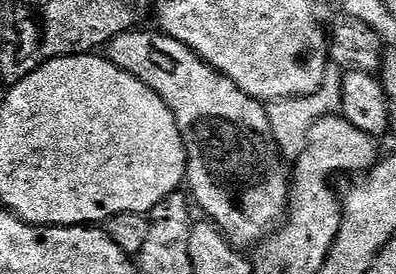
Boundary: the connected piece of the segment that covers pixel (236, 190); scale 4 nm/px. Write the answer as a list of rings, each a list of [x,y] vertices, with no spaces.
[[[135,29],[120,33],[105,48],[104,55],[111,63],[115,63],[117,67],[124,69],[124,73],[132,73],[132,77],[144,81],[144,85],[148,85],[148,89],[152,89],[164,101],[164,105],[168,105],[168,109],[172,109],[172,117],[176,117],[176,125],[180,129],[182,140],[186,146],[186,183],[188,184],[188,188],[190,187],[191,192],[189,191],[189,194],[192,196],[197,210],[199,207],[206,214],[203,216],[209,222],[213,223],[235,247],[239,249],[247,249],[246,247],[250,247],[249,249],[257,248],[279,226],[280,220],[278,221],[278,218],[281,217],[282,219],[291,210],[292,200],[292,171],[278,151],[276,137],[272,137],[272,125],[268,125],[265,106],[259,100],[253,99],[248,93],[244,93],[244,89],[240,89],[240,85],[236,85],[231,79],[224,77],[216,69],[208,66],[196,52],[188,49],[188,45],[184,45],[172,37],[163,35],[157,29],[151,29],[151,31]]]

